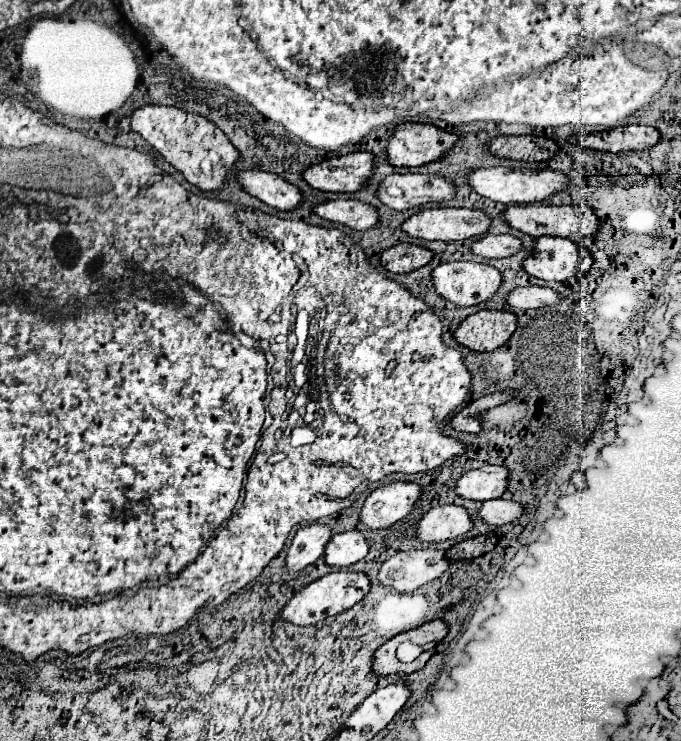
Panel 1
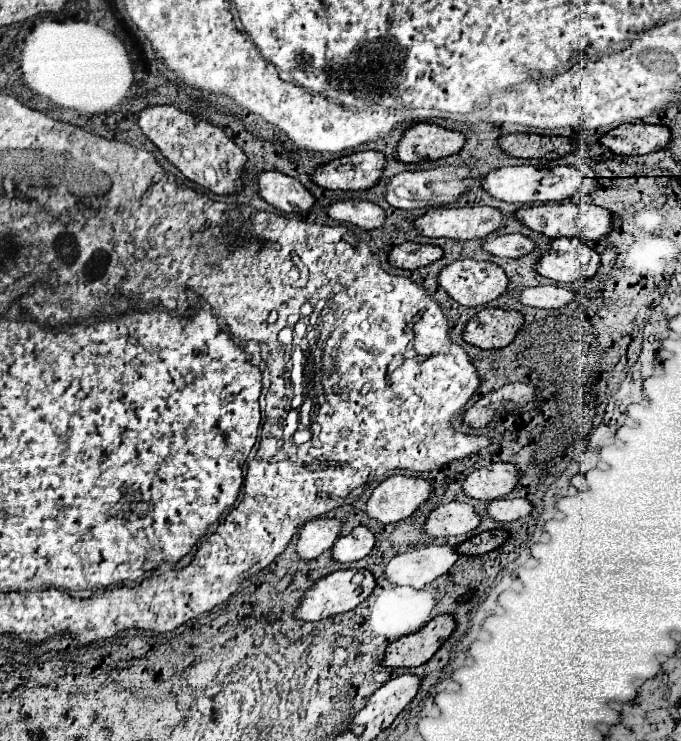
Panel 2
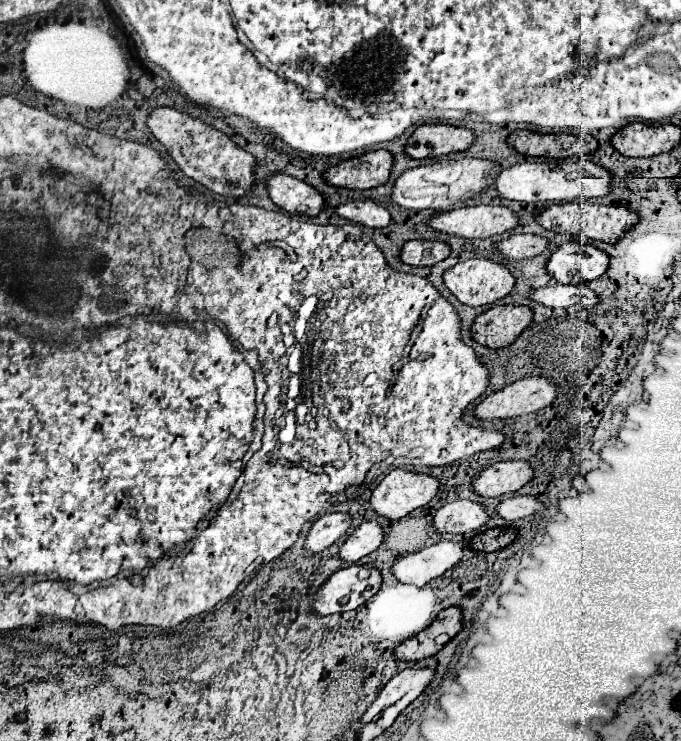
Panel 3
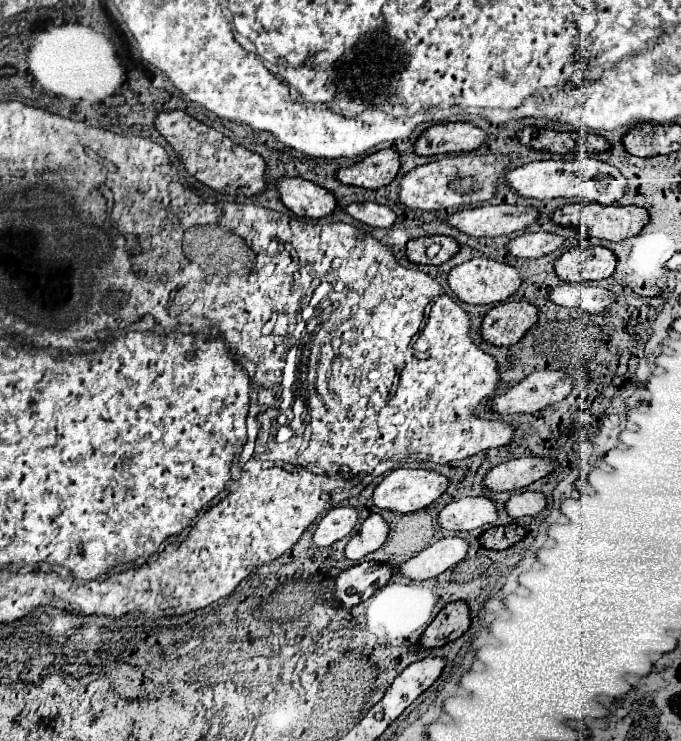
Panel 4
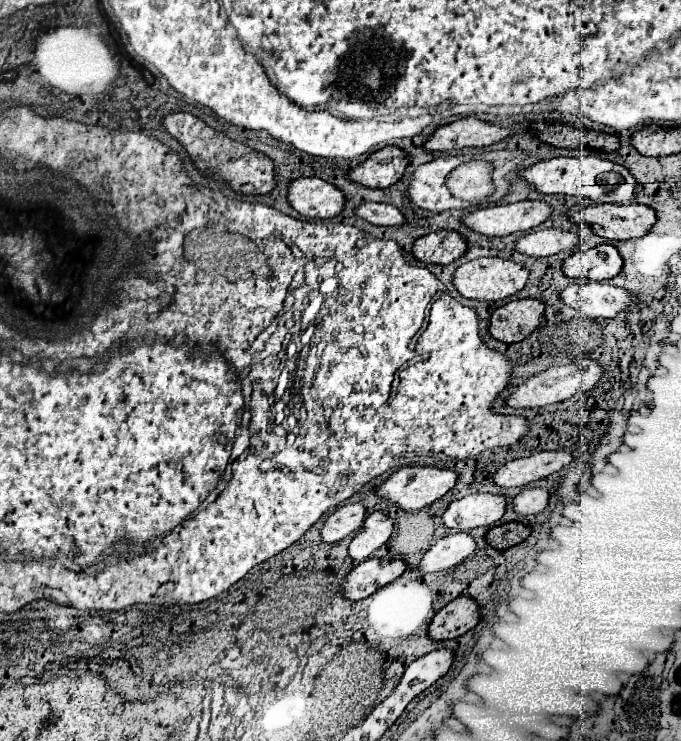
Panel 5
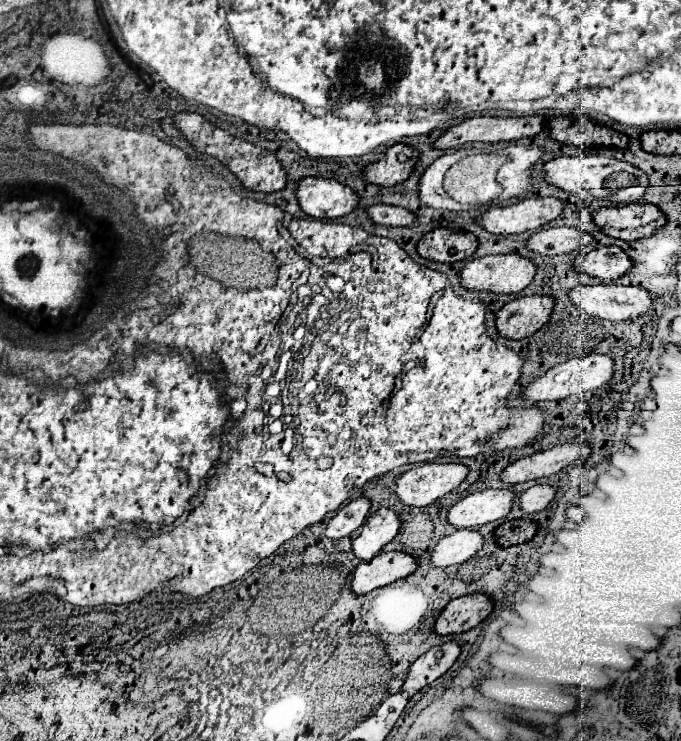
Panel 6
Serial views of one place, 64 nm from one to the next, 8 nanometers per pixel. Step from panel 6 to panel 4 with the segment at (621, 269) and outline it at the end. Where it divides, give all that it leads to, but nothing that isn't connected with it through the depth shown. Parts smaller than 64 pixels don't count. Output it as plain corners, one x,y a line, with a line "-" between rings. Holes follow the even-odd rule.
576,246
558,258
554,268
564,282
596,282
610,278
616,270
616,264
618,258
610,248

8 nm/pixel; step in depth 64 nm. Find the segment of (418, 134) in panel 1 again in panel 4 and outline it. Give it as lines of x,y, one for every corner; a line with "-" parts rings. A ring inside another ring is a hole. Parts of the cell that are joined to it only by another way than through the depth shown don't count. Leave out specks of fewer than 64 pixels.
450,122
428,128
414,144
416,154
434,156
476,150
488,140
488,132
470,122

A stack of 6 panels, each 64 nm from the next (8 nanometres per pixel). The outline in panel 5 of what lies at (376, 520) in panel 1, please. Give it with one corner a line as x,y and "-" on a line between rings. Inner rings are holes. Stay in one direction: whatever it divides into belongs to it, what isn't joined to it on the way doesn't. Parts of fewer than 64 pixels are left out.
408,466
394,472
380,488
378,496
398,504
402,510
420,510
456,486
458,472
436,466

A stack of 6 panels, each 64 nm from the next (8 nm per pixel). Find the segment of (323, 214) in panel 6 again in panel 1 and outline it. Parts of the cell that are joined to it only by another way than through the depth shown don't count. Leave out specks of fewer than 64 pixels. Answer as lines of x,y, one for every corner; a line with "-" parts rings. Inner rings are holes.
246,170
238,174
238,180
246,192
276,210
294,210
302,204
302,192
298,186
290,184
274,172

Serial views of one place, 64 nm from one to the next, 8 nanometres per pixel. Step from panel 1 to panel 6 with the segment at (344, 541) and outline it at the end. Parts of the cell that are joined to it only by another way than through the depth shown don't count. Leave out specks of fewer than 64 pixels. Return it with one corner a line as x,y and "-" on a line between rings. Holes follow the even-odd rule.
380,508
366,520
360,536
352,540
354,554
360,560
372,560
390,540
394,540
394,536
400,532
400,526
400,516
394,510

